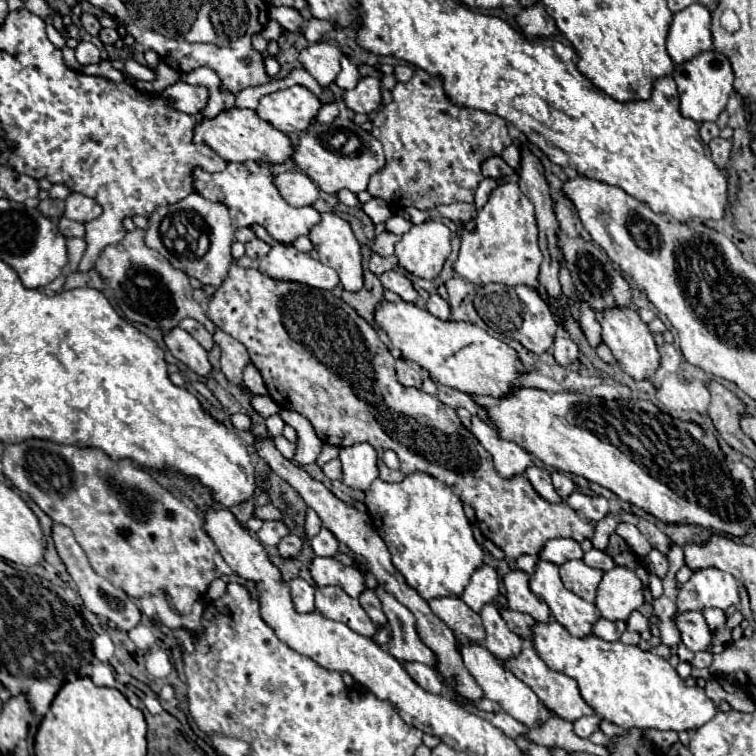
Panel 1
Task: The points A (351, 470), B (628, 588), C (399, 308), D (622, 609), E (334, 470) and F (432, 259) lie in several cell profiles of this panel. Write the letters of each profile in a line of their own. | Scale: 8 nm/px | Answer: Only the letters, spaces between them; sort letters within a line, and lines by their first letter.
A
B D
C
E
F

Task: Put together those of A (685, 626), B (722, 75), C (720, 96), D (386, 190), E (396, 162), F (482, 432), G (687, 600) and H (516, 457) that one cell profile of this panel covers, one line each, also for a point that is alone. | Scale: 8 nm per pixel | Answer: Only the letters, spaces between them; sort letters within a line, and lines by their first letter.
A
B C
D E
F H
G

